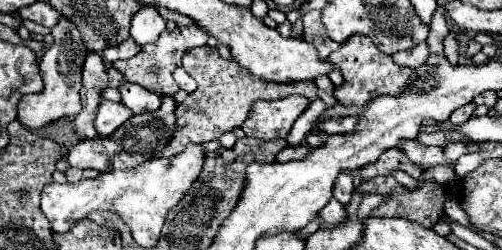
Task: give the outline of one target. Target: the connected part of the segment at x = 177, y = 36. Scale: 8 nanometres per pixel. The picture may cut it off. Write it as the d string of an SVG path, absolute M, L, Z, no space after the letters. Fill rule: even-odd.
M190 25L190 27L178 27L174 31L164 31L160 35L160 39L156 39L156 43L148 43L142 47L142 51L138 55L134 55L132 59L128 61L116 61L114 67L126 77L126 81L130 83L136 83L136 85L142 85L146 87L148 91L154 91L158 95L174 95L180 87L174 83L172 79L172 71L176 67L180 67L180 61L184 57L186 51L190 51L192 47L198 47L198 45L206 45L208 43L208 33L206 31L200 31L200 27L196 25Z

